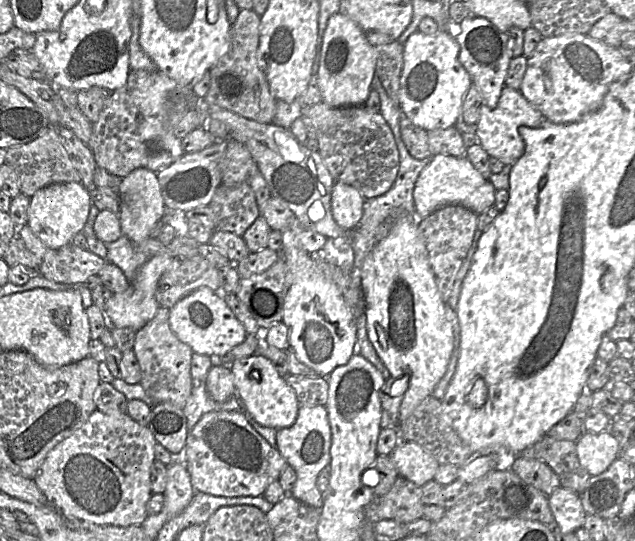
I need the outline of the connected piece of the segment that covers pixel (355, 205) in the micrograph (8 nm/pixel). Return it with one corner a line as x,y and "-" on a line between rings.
335,182
332,189
331,210
336,223
344,230
356,229
364,214
365,200
353,186

